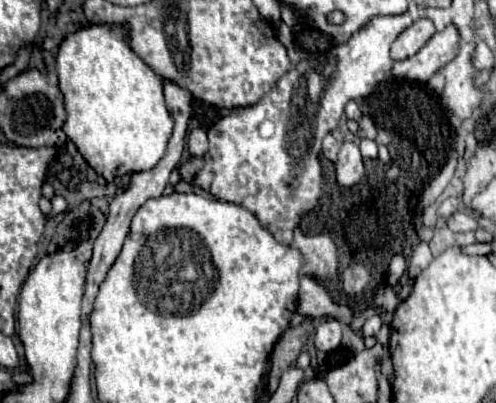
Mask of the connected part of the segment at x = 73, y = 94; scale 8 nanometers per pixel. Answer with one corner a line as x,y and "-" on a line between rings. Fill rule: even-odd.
87,26
77,30
75,34
69,34
65,38
65,42
59,46
59,54
57,54
57,74
59,74
59,88
63,92
65,98
65,110
67,110
67,120
63,126
63,132
67,134
67,138
71,138
79,150
79,154
85,158
85,162
99,174
103,176
107,182
113,182
113,178
121,178
125,174
133,174
133,172
141,172
141,170
151,170
161,156
165,154
167,142
171,138
173,132
173,116
171,110
167,108
165,96
163,96
163,84
161,78
129,48
127,40
125,40
125,26

